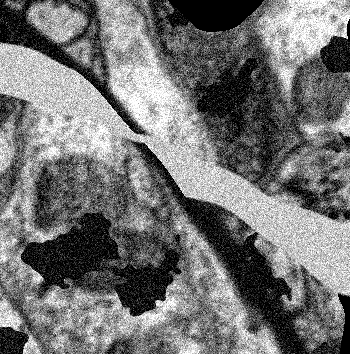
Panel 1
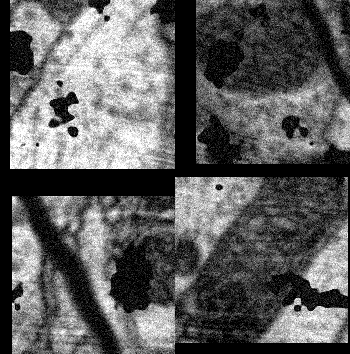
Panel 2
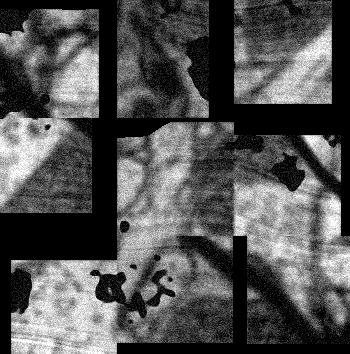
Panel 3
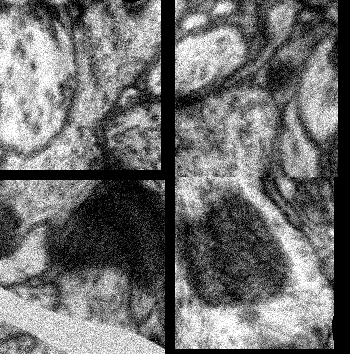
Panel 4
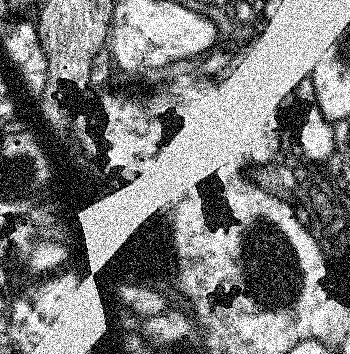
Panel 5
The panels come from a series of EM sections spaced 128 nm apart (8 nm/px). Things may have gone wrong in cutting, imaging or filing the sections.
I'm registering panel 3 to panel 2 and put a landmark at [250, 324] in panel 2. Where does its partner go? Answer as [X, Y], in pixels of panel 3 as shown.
[301, 19]

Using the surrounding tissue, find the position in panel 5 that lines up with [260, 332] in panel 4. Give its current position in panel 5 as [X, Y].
[296, 332]

